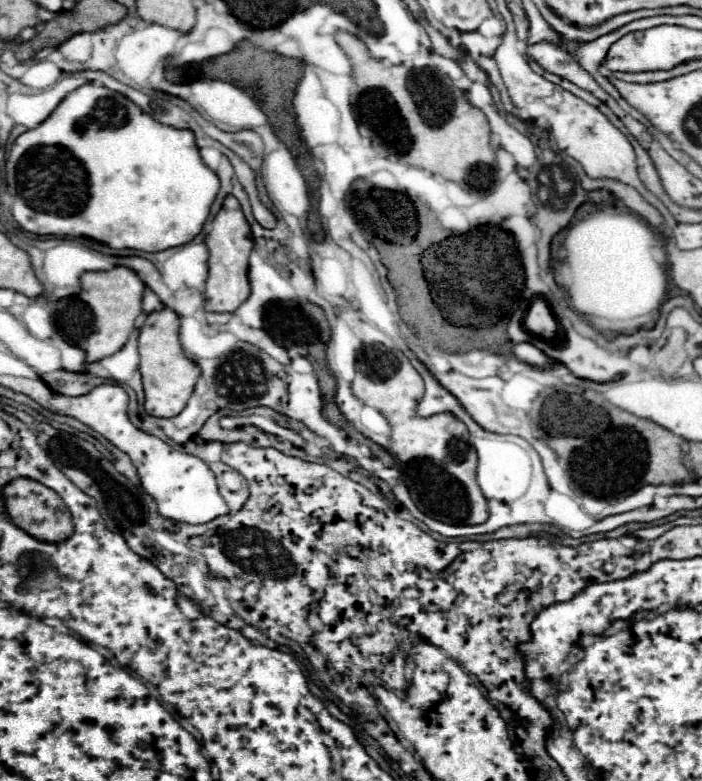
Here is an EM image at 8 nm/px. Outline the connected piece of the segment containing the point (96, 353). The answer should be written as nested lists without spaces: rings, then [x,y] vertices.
[[[115,266],[113,270],[107,272],[85,272],[81,276],[81,294],[63,298],[55,304],[55,316],[57,316],[57,330],[59,334],[73,346],[79,346],[87,354],[87,362],[97,362],[101,358],[107,358],[121,350],[129,338],[129,334],[135,328],[135,318],[141,314],[141,296],[143,296],[145,284],[141,278],[125,266]]]

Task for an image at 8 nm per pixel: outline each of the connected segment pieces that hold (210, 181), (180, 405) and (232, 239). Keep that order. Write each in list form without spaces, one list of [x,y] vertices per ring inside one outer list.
[[[83,84],[77,90],[69,92],[45,122],[41,122],[33,130],[23,132],[13,142],[5,170],[7,170],[7,176],[5,176],[7,192],[13,196],[11,212],[23,230],[41,234],[41,236],[71,236],[71,238],[87,236],[87,238],[99,240],[111,248],[133,248],[133,250],[143,250],[143,252],[161,252],[161,250],[191,242],[201,232],[201,228],[209,216],[209,208],[219,192],[219,178],[213,170],[209,170],[203,164],[191,130],[179,130],[173,126],[165,126],[165,124],[153,120],[149,114],[141,112],[141,108],[137,108],[129,98],[125,98],[105,86],[95,86],[95,84]]]
[[[163,308],[147,316],[139,334],[139,356],[139,372],[143,376],[145,388],[145,412],[163,418],[177,416],[187,406],[187,400],[197,384],[201,370],[193,360],[185,356],[179,344],[179,316],[173,310]]]
[[[227,196],[223,208],[213,220],[213,230],[207,236],[209,248],[209,278],[205,288],[205,310],[209,312],[235,312],[249,296],[249,254],[251,254],[251,232],[235,196]]]

